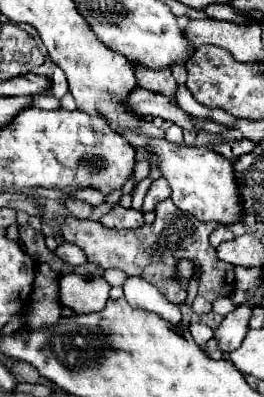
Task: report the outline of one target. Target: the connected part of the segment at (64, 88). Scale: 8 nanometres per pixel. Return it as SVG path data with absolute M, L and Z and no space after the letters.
M57 67L51 77L52 79L52 94L61 99L66 93L68 93L68 83L64 72Z

